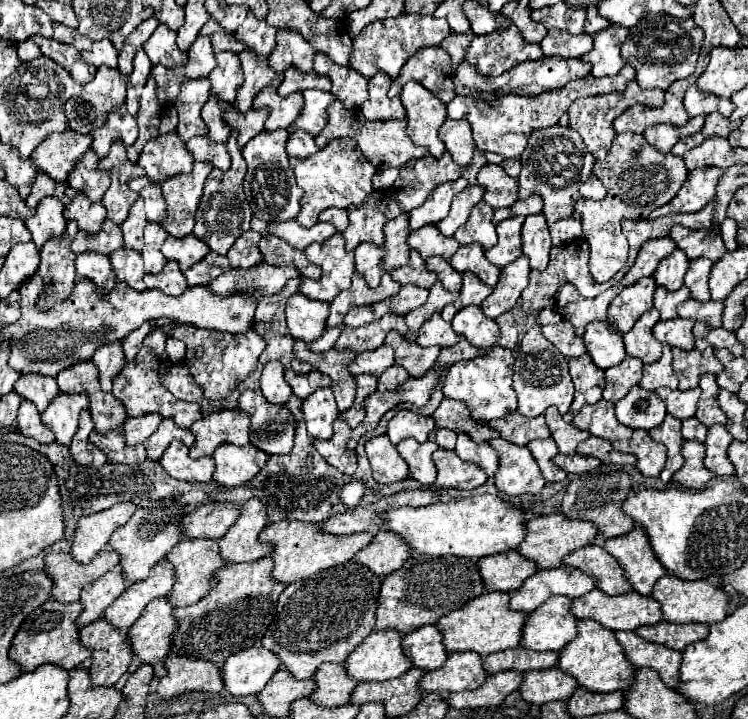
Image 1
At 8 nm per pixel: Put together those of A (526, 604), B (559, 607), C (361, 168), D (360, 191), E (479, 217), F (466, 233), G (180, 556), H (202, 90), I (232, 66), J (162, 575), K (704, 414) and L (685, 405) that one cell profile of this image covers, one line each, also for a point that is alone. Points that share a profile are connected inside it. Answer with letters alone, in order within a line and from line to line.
A
B
C D
E F
G
H
I
J
K
L

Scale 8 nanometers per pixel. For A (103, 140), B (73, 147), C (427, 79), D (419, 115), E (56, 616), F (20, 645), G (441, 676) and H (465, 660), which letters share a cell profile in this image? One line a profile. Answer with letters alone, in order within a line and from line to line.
A
B
C
D
E F
G H

